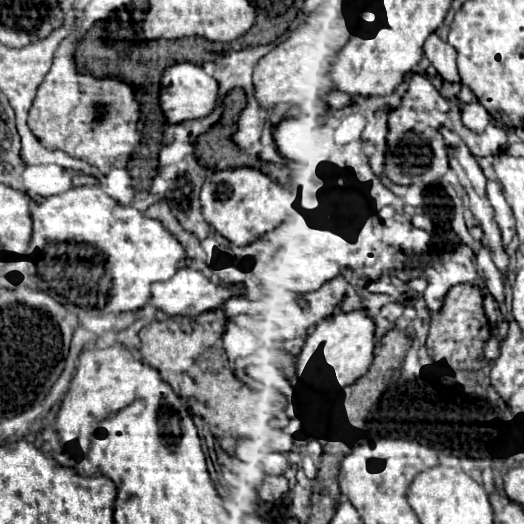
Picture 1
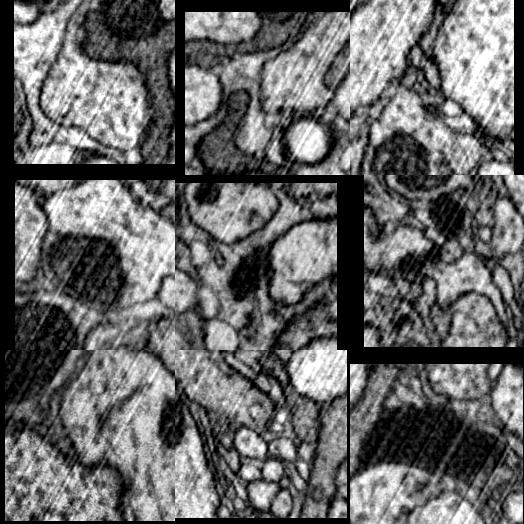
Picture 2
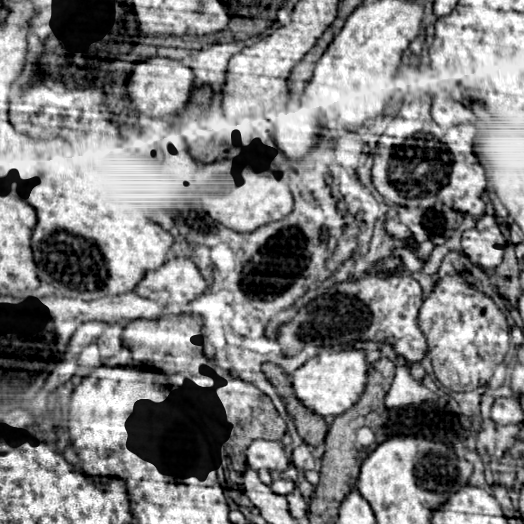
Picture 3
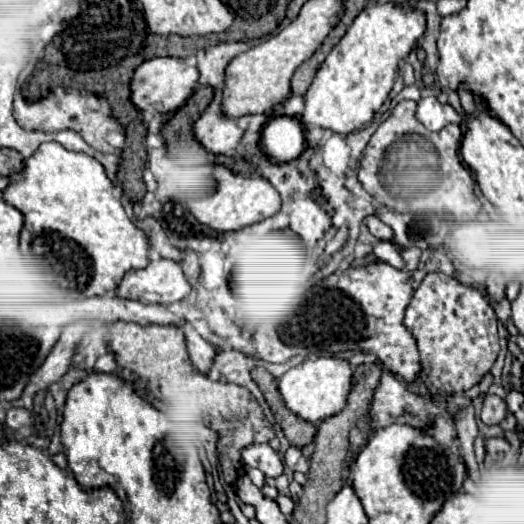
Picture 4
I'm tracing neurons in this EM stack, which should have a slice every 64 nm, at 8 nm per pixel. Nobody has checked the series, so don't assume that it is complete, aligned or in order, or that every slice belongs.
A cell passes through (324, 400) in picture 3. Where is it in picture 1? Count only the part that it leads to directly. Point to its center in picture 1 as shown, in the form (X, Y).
(341, 350)

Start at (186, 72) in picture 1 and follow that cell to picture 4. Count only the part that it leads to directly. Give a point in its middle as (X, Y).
(162, 85)

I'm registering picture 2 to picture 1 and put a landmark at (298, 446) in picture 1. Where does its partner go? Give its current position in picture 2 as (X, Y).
(294, 449)

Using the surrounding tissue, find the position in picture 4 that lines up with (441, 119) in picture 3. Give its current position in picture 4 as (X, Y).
(432, 121)

